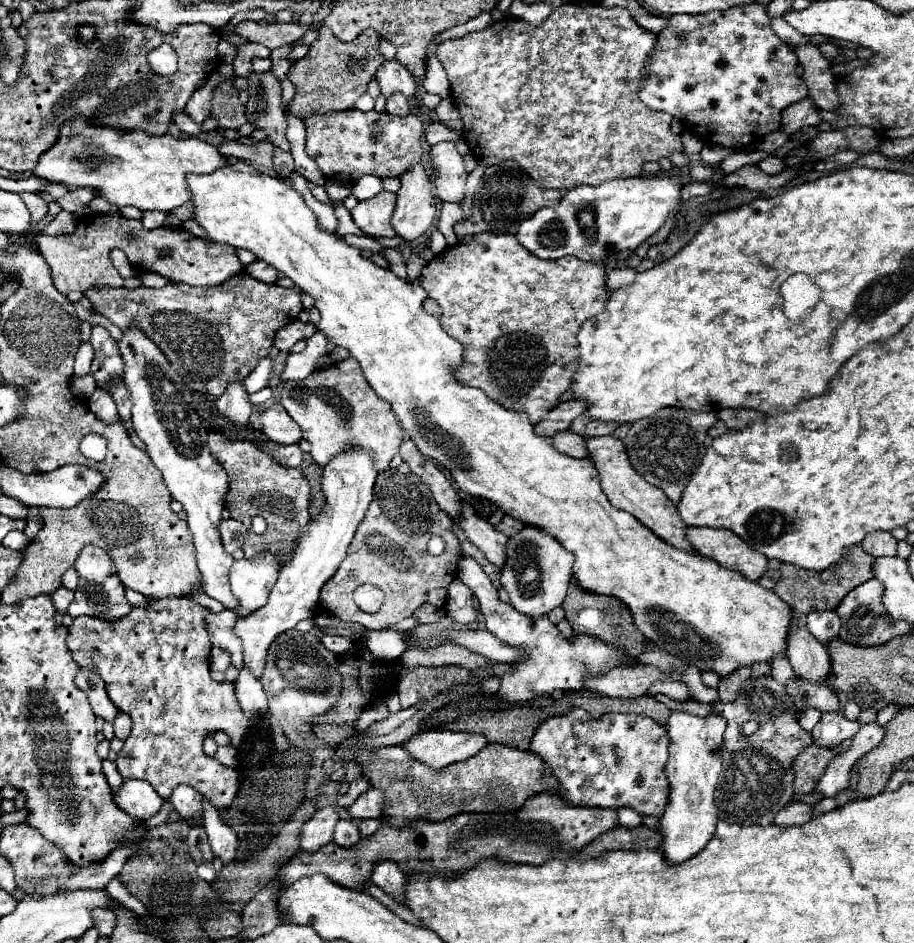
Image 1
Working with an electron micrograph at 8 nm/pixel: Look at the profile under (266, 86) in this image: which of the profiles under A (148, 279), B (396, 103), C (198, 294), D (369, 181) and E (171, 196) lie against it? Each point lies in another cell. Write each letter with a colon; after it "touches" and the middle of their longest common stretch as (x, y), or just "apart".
A: apart
B: apart
C: apart
D: apart
E: apart

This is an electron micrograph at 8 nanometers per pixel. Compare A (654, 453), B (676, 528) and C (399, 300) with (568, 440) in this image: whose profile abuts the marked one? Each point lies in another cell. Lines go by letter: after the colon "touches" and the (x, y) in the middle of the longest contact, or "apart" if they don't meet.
A: apart
B: touches (585, 447)
C: touches (563, 452)

